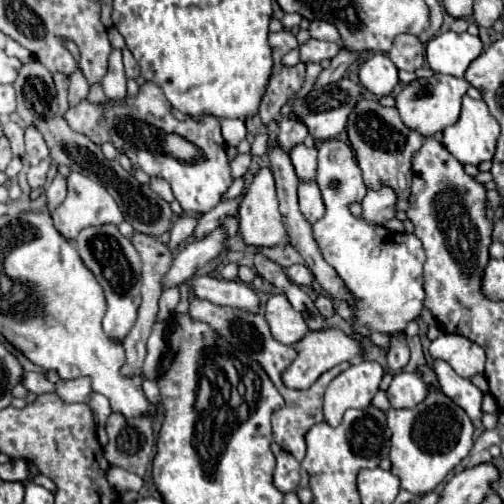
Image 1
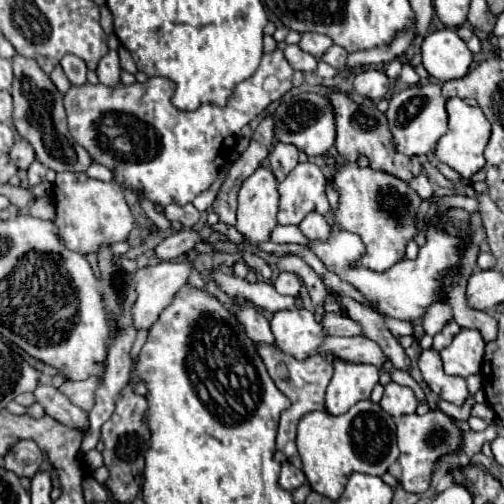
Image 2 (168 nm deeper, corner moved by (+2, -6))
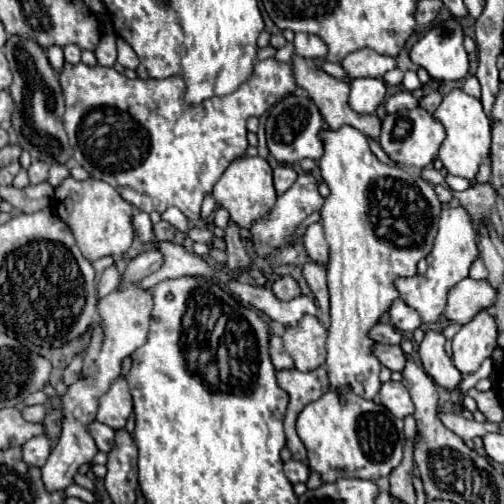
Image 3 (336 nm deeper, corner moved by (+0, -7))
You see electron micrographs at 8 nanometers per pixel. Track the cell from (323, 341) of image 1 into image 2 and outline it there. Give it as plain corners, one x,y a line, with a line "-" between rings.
327,335
321,351
331,351
333,357
351,361
351,363
369,363
369,365
383,365
387,361
385,353
377,343
367,337
333,337

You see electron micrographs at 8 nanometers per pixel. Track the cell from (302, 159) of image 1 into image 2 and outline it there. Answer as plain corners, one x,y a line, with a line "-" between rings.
299,163
285,181
279,183
279,215
277,215
277,223
279,225
297,225
305,219
307,213
321,213
327,215
331,211
327,195
325,195
325,175
321,173
321,169
315,163

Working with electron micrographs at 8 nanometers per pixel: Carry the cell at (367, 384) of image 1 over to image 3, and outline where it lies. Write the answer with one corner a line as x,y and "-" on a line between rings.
343,126
337,132
327,128
323,134
323,144
325,154
319,160
319,168
323,180
331,188
331,194
325,198
321,208
321,224
329,242
327,286
331,298
331,326
327,338
327,372
331,388
339,394
341,402
345,402
345,394
349,390
365,400
373,400
381,388
381,364
371,354
373,340
367,338
367,332
379,322
381,314
385,314
391,302
397,298
393,280
397,276
415,276
417,262
431,252
441,214
441,202
437,200
433,186
419,174
407,172
407,168
401,166
381,164
371,152
369,140
351,126

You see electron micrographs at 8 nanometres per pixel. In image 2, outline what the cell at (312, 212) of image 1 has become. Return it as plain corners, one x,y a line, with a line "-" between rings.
309,213
301,223
299,223
299,229
303,231
303,235
309,239
309,241
325,241
331,233
331,227
327,223
327,219
319,213

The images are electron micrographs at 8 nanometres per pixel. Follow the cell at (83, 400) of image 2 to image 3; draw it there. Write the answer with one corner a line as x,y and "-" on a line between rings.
121,282
117,290
99,300
99,316
103,320
103,328
95,328
91,336
91,344
83,358
83,374
81,382
75,382
61,396
63,404
63,432
61,440
51,452
49,460
41,468
41,480
47,492
57,492
73,484
73,476
79,466
89,464
97,454
97,446
87,432
87,422
95,420
97,414
97,398
107,392
111,382
121,374
121,362
125,356
133,354
135,348
147,340
149,314
153,308
153,290
141,288
139,282

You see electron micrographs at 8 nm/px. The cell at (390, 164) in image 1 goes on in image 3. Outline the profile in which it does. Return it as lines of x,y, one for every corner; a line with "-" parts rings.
293,56
293,70
295,70
295,78
297,78
297,86
301,86
303,90
307,90
309,98
317,104
325,124
331,130
339,130
341,126
353,126
357,128
361,134
365,134
371,140
379,140
381,134
381,120
375,114
359,114
349,106
349,84
345,80
337,80
329,74
325,74
321,68
315,66
313,60
309,58
301,58
301,56

